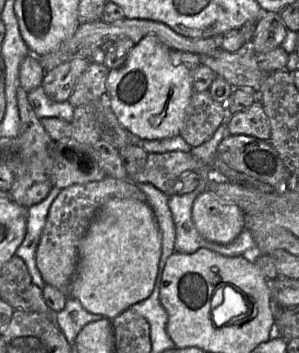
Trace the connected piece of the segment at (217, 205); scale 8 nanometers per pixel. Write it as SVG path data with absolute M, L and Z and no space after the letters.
M208 190L194 200L192 218L203 238L219 244L232 243L245 228L244 212Z

